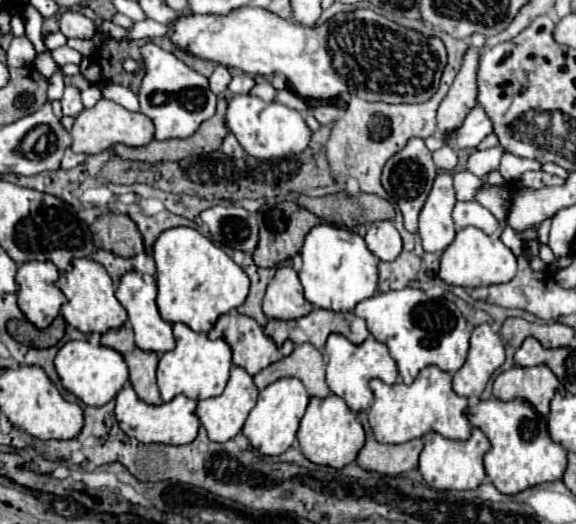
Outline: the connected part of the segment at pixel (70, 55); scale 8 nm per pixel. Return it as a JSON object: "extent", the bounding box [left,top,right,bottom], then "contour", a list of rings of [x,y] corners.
{"extent":[52,46,82,66],"contour":[[[60,46],[60,48],[56,48],[54,52],[52,52],[52,58],[54,58],[54,62],[58,64],[58,66],[64,66],[64,64],[80,64],[80,60],[82,60],[82,54],[80,52],[76,52],[76,50],[72,50],[72,48],[68,48],[68,46]]]}

